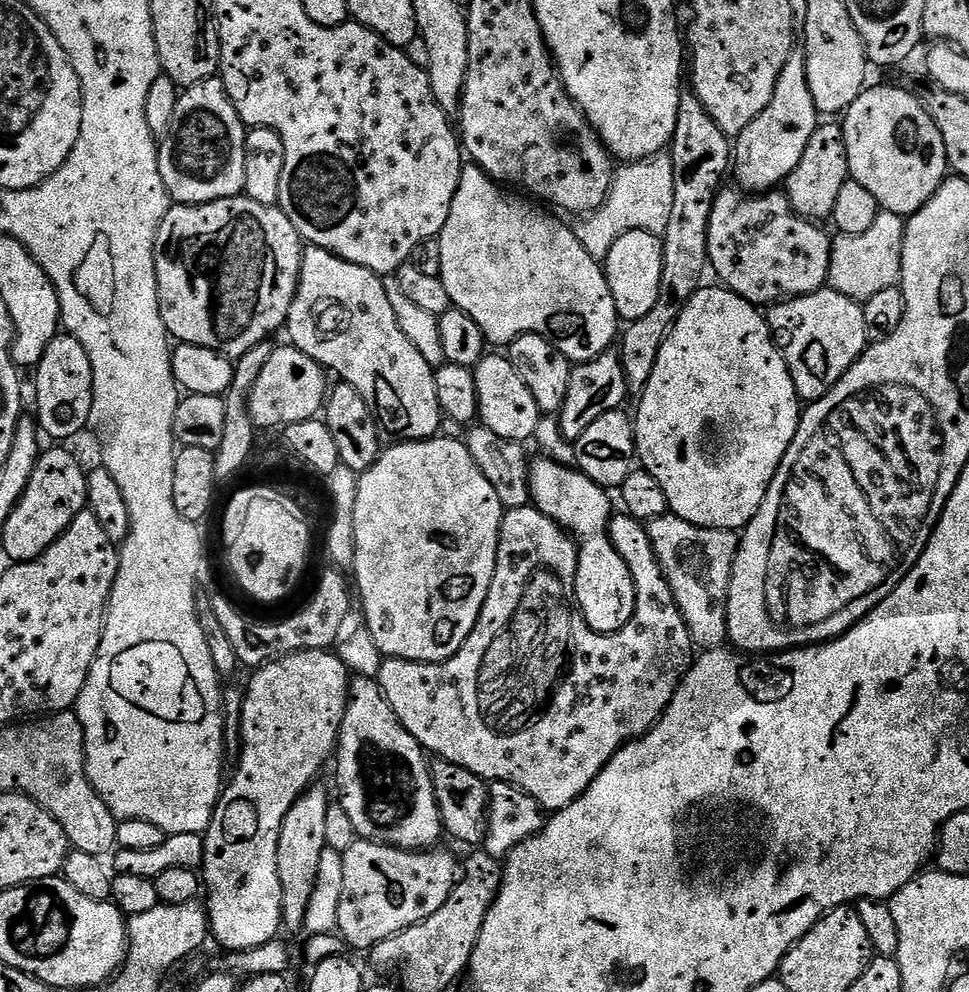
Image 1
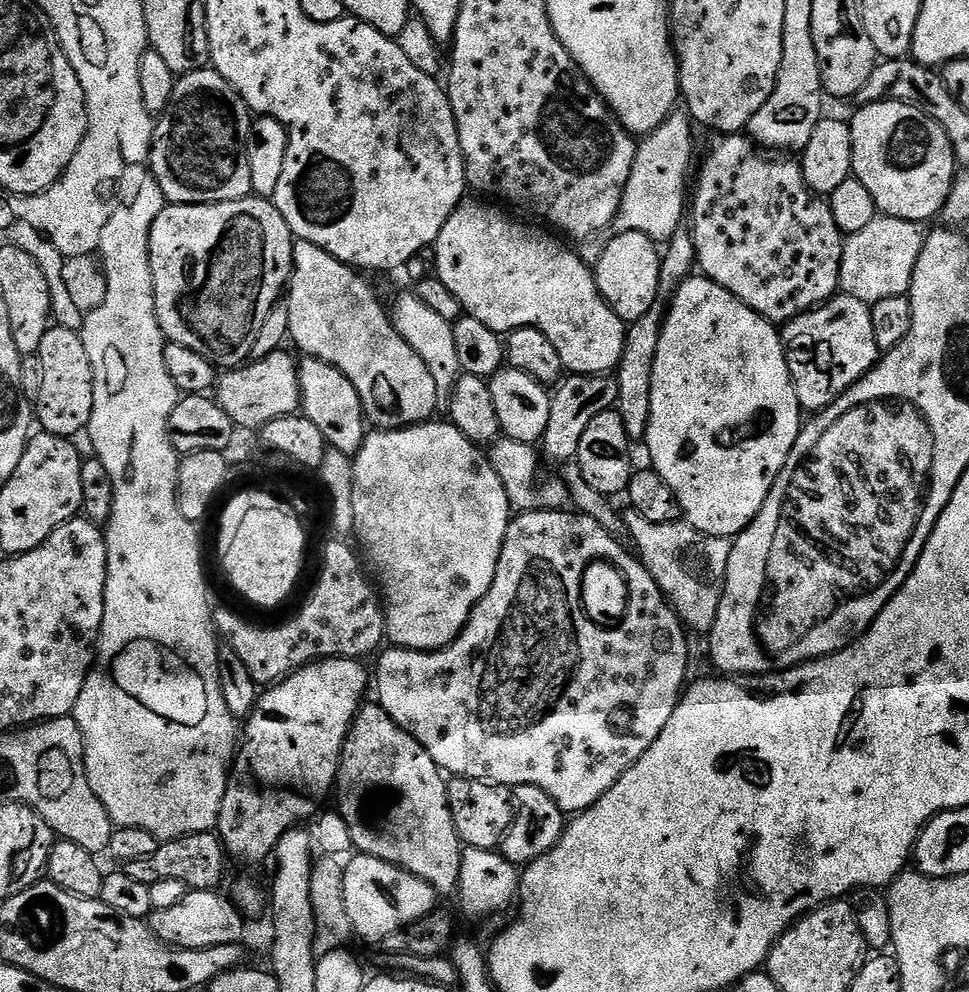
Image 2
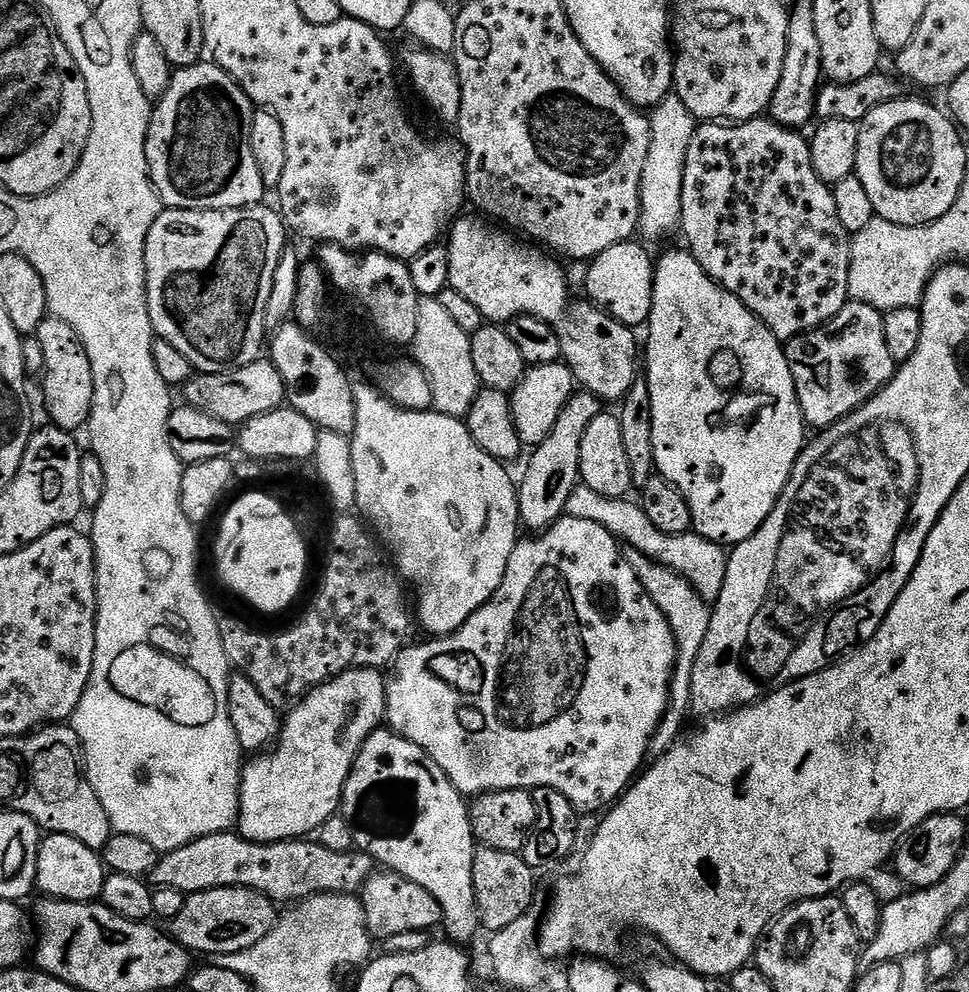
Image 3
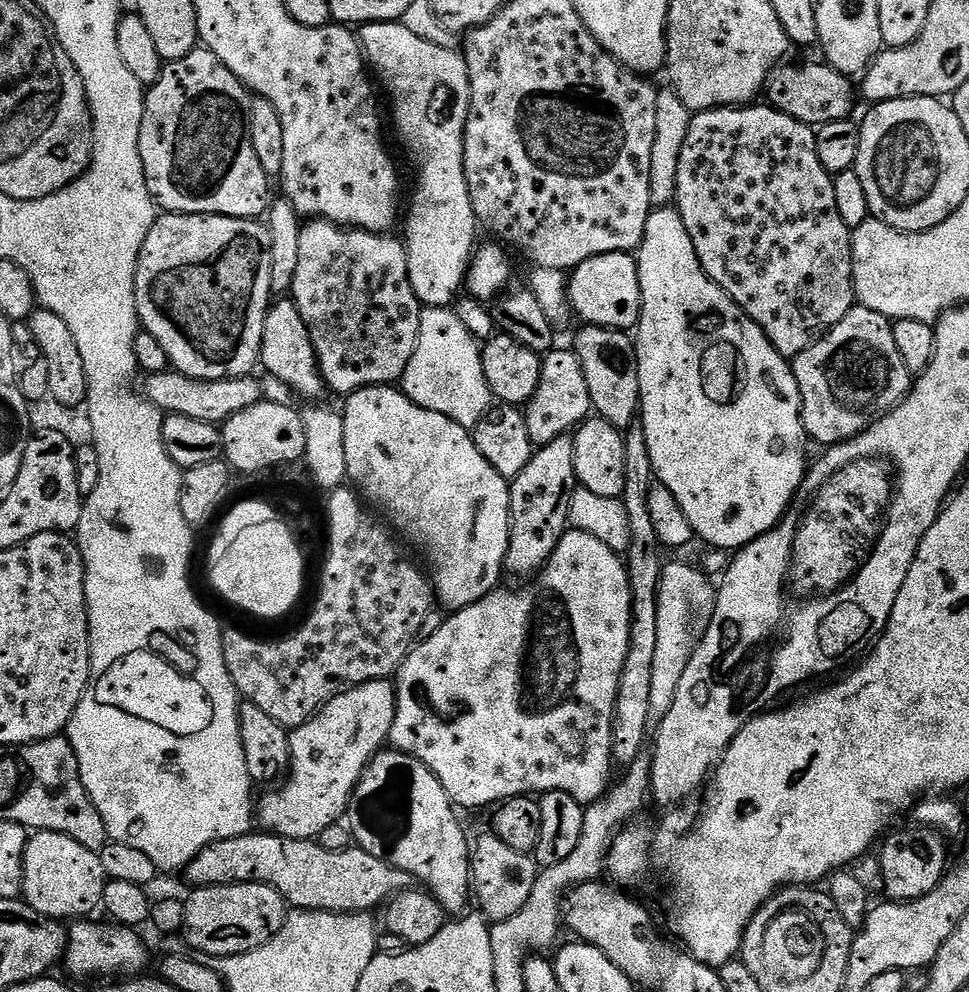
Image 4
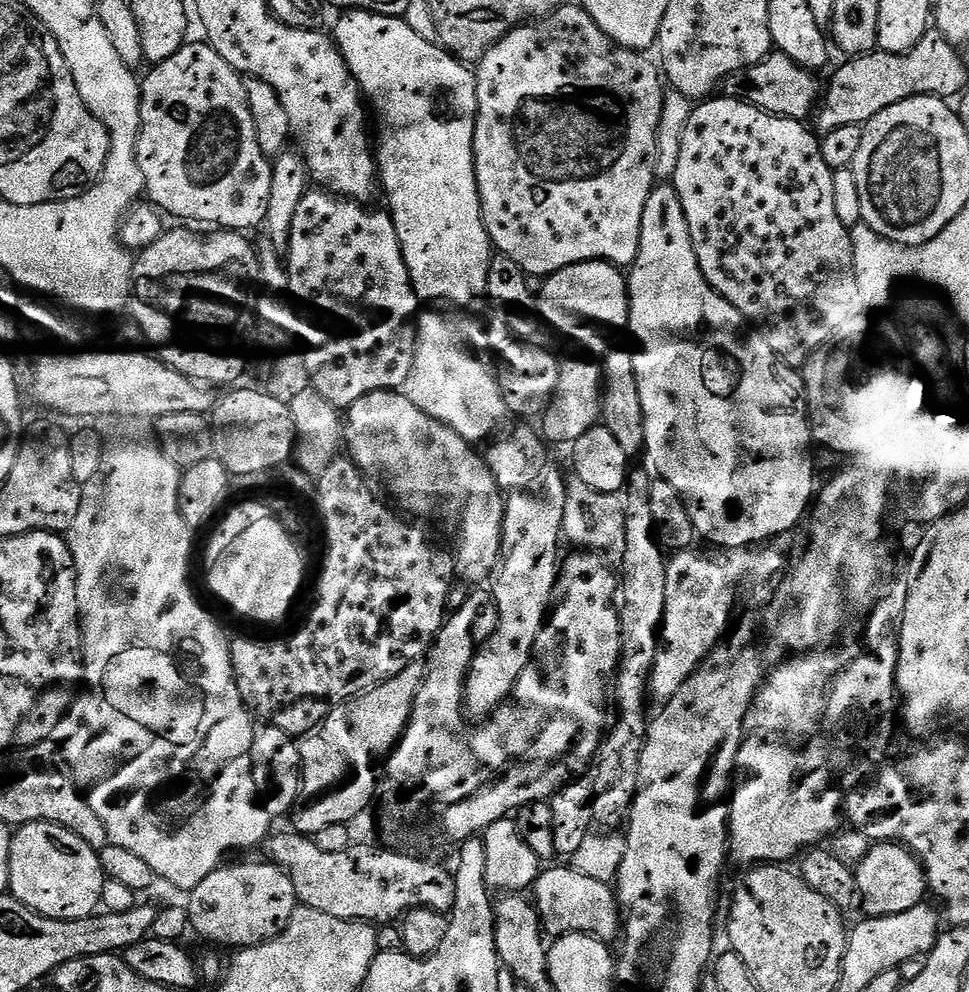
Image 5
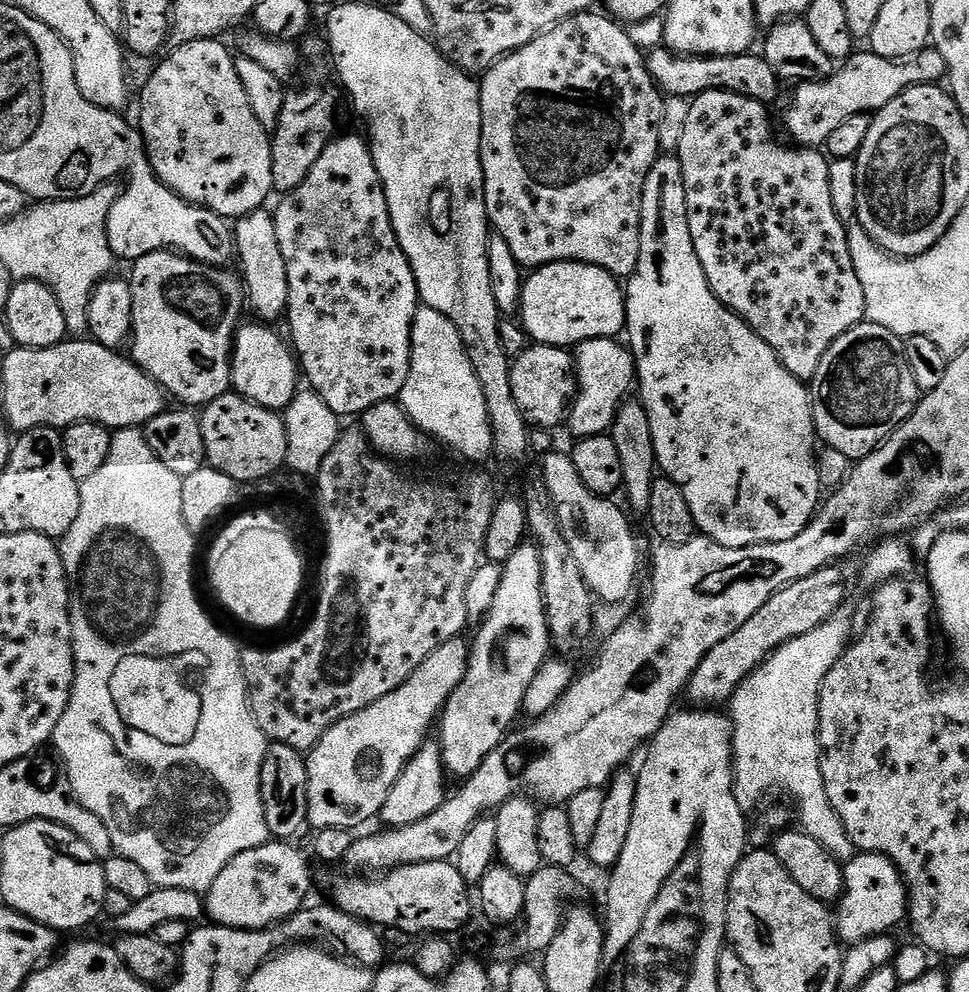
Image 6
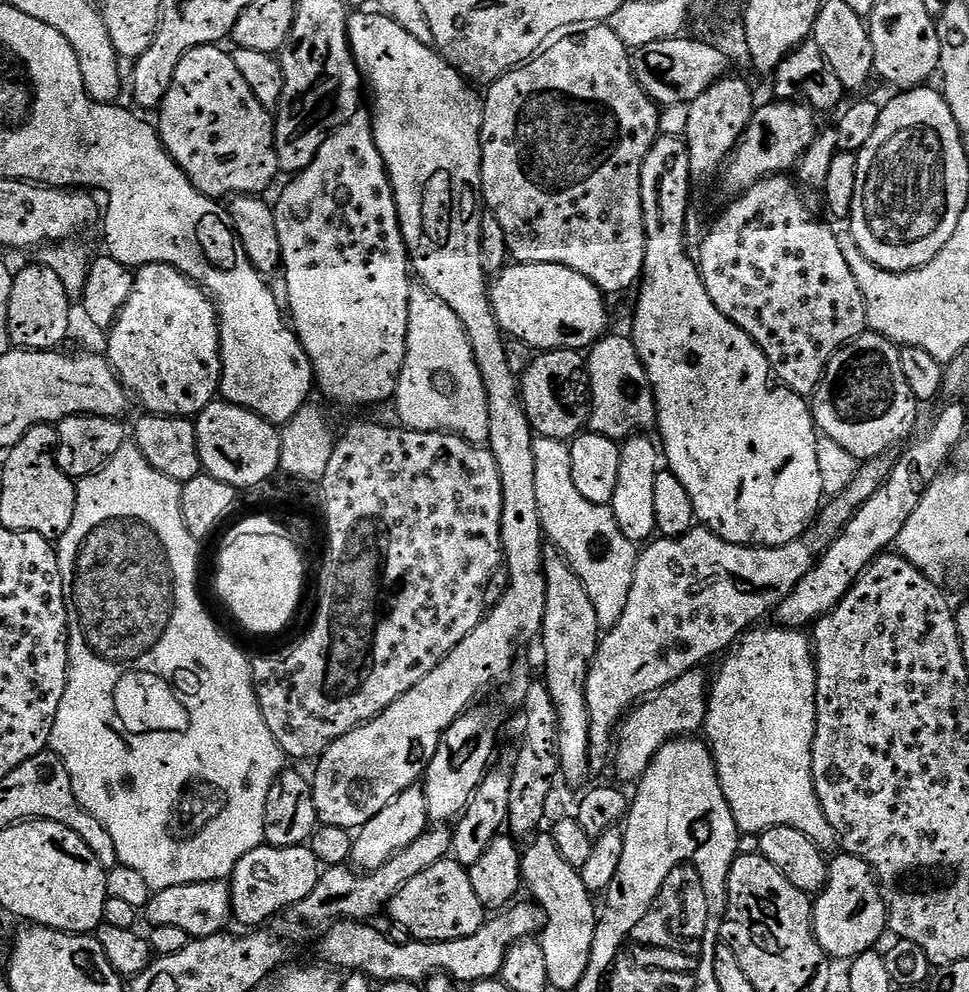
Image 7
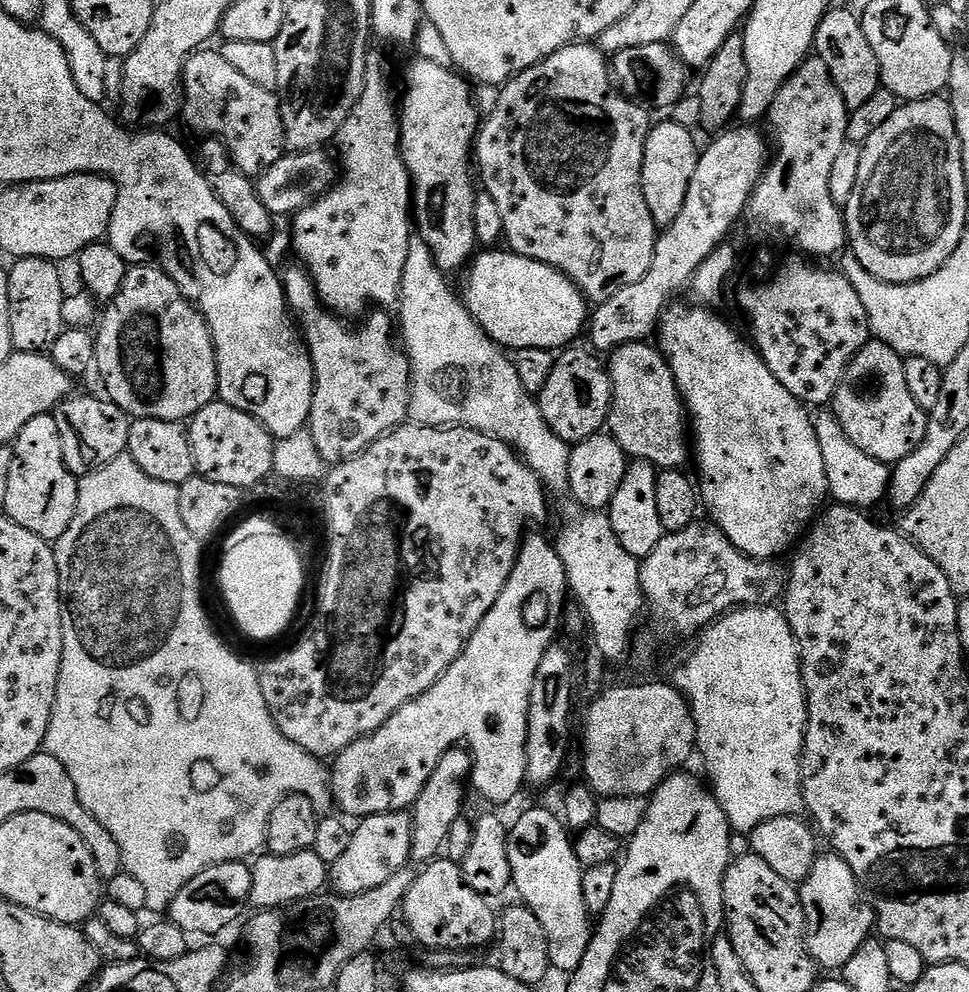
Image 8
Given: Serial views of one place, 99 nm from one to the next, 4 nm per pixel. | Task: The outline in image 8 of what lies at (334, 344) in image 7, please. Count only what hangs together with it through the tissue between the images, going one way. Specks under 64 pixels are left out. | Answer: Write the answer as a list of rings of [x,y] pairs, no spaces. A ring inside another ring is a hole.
[[[369,63],[362,94],[336,133],[334,147],[341,152],[338,164],[342,169],[336,183],[323,196],[295,213],[290,220],[292,244],[300,255],[299,263],[314,282],[324,307],[341,318],[363,317],[373,306],[380,310],[395,309],[400,298],[406,254],[414,235],[414,220],[410,215],[412,179],[400,156],[398,100],[392,97],[392,84],[382,65]]]

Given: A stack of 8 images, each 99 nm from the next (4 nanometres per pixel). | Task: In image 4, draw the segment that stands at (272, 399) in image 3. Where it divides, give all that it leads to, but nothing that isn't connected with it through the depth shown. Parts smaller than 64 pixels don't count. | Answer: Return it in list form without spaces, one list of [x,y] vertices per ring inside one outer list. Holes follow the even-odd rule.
[[[169,370],[154,372],[142,388],[143,395],[154,407],[165,414],[198,418],[198,422],[210,422],[220,426],[234,414],[246,410],[250,406],[261,403],[260,384],[255,375],[226,378],[225,380],[199,380],[186,374]]]

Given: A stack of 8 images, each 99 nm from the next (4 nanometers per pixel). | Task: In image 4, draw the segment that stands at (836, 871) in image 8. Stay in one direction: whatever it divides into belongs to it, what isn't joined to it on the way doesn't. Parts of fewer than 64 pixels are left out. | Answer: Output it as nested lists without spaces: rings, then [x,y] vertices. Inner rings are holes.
[[[911,827],[904,828],[901,832],[893,831],[883,841],[884,849],[878,852],[880,873],[884,879],[882,892],[883,895],[888,895],[885,897],[892,902],[917,900],[930,894],[930,890],[934,890],[940,885],[940,880],[944,877],[950,864],[948,848],[944,845],[946,840],[941,833],[937,832],[935,828]]]

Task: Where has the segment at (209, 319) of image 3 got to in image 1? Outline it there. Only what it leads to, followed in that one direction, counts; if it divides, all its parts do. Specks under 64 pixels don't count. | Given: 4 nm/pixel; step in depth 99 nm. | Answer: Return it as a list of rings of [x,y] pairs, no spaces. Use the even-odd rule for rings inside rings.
[[[243,194],[231,196],[225,200],[215,200],[209,204],[176,204],[169,207],[166,218],[162,218],[160,229],[156,235],[156,277],[158,278],[158,294],[160,295],[160,313],[169,337],[181,344],[206,346],[229,358],[238,358],[242,354],[246,354],[246,350],[258,346],[258,342],[272,340],[275,337],[275,332],[279,328],[281,331],[288,323],[290,306],[294,302],[296,291],[300,285],[304,249],[305,245],[300,239],[298,230],[294,230],[290,218],[286,218],[286,214],[279,206],[254,202]]]

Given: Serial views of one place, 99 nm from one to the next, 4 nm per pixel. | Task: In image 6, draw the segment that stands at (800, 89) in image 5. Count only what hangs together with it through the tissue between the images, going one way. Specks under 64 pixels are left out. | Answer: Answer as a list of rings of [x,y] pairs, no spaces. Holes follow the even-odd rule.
[[[667,46],[651,49],[647,53],[648,69],[665,97],[695,98],[703,92],[733,92],[761,102],[769,102],[780,92],[782,81],[763,55],[743,56],[682,56]]]

